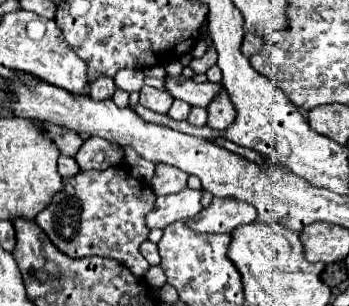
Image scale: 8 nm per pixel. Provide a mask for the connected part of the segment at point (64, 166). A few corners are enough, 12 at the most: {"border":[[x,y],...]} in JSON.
{"border":[[60,155],[58,171],[72,177],[80,171],[74,157]]}

